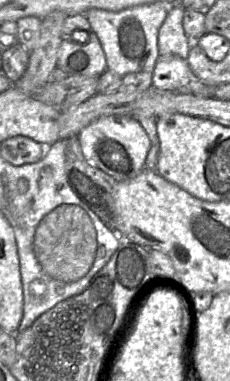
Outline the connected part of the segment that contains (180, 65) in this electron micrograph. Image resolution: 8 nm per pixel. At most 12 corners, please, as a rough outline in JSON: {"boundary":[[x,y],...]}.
{"boundary":[[159,56],[152,87],[178,90],[196,79],[186,59]]}

